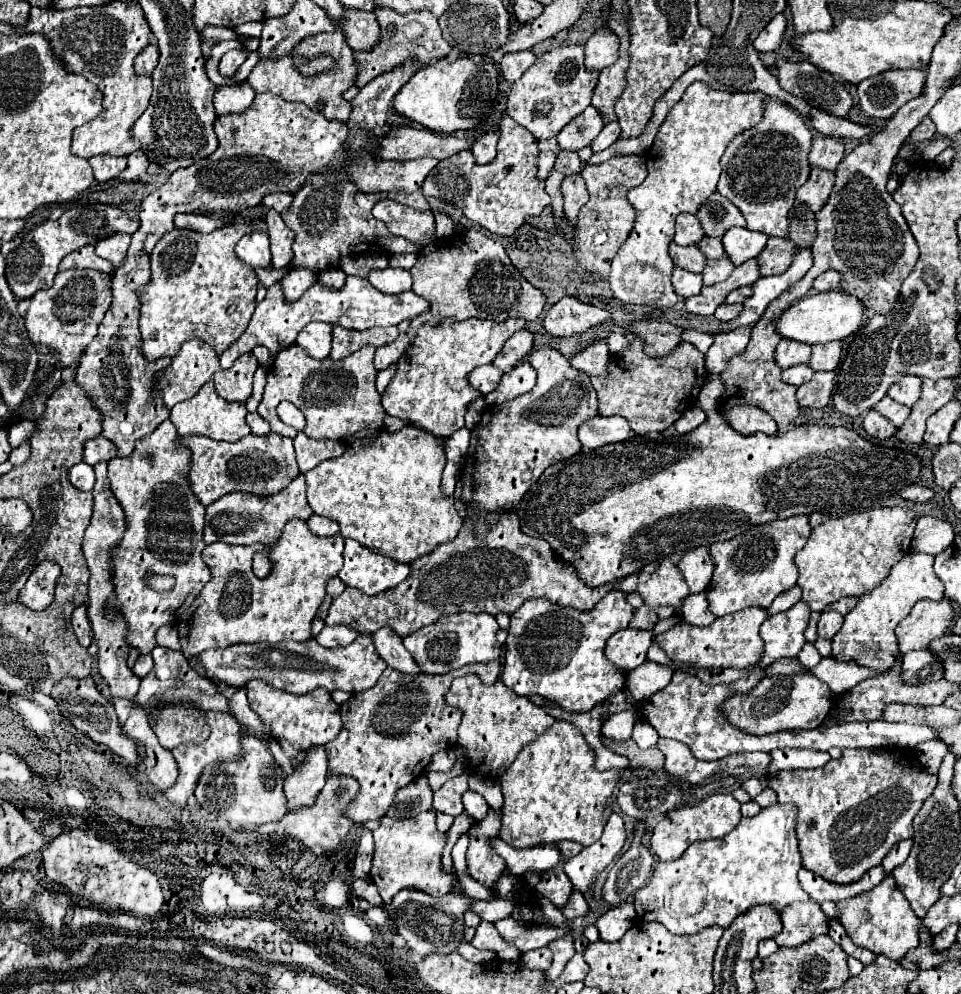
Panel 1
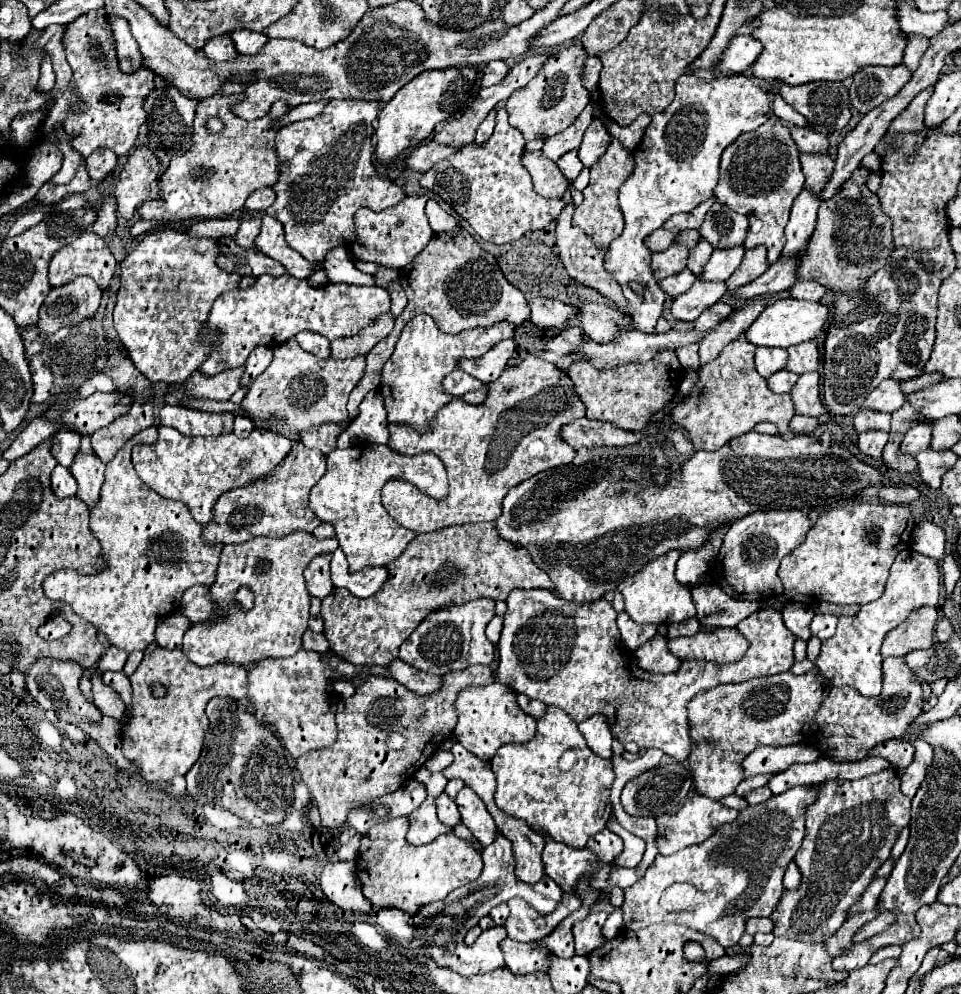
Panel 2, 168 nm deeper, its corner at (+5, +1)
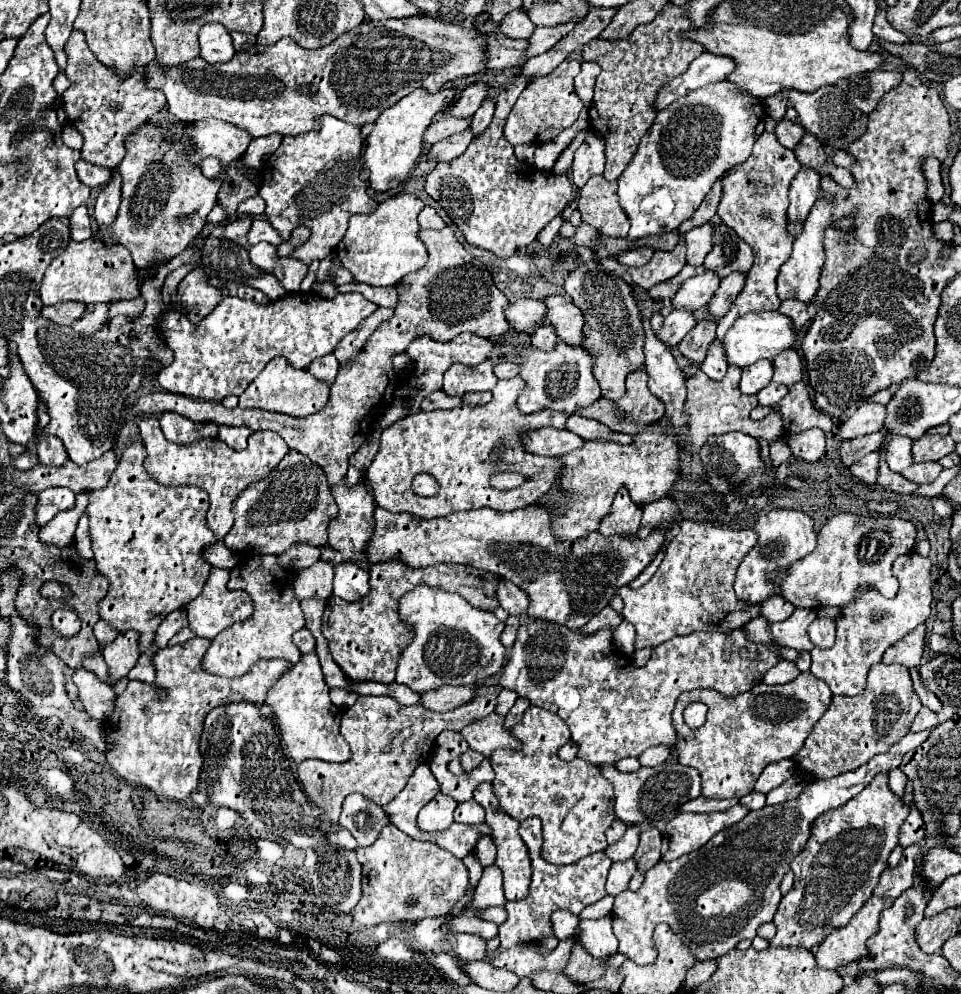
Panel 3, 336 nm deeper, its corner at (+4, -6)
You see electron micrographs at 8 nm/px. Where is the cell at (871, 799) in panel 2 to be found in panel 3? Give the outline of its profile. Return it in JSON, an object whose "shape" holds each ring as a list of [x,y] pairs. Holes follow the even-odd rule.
{"shape":[[[888,772],[874,780],[842,808],[818,816],[806,848],[792,860],[792,890],[782,896],[774,924],[778,928],[770,946],[798,946],[812,950],[830,930],[840,928],[872,896],[880,874],[888,866],[888,854],[898,844],[898,828],[910,808],[888,788]]]}

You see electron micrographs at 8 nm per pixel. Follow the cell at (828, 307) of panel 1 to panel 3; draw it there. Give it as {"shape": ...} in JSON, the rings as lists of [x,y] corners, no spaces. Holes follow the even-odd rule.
{"shape":[[[748,312],[728,328],[722,340],[722,348],[724,348],[726,362],[730,366],[746,368],[762,358],[772,360],[778,352],[794,346],[794,340],[796,340],[796,332],[790,324],[790,318],[782,316],[780,312]]]}

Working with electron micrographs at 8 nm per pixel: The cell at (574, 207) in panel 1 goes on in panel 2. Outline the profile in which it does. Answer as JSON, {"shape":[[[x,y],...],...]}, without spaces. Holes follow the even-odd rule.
{"shape":[[[571,201],[571,203],[567,203],[567,205],[563,207],[561,215],[559,215],[557,221],[555,221],[555,225],[557,225],[557,227],[555,227],[557,247],[559,247],[559,255],[561,255],[561,259],[563,259],[563,265],[565,265],[567,273],[569,273],[573,279],[577,279],[579,283],[583,283],[583,285],[587,285],[587,287],[593,287],[595,291],[599,291],[599,293],[603,293],[605,297],[613,299],[623,313],[629,313],[629,311],[627,311],[627,301],[625,301],[619,285],[613,285],[613,281],[609,281],[609,275],[607,275],[605,269],[603,269],[605,249],[597,249],[581,229],[577,229],[577,227],[571,225],[571,215],[573,215],[573,211],[575,211],[575,203]]]}

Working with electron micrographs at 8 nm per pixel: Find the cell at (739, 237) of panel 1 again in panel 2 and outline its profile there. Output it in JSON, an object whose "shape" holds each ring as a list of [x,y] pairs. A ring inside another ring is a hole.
{"shape":[[[743,245],[727,247],[727,249],[713,249],[713,255],[711,255],[709,263],[705,265],[705,273],[701,275],[701,279],[707,279],[707,281],[729,279],[733,269],[737,269],[741,265],[743,255],[745,255]]]}

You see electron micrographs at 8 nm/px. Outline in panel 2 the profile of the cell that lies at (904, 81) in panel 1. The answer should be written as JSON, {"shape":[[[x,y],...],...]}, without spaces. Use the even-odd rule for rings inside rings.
{"shape":[[[905,65],[867,67],[853,77],[853,85],[849,87],[851,105],[865,115],[895,97],[909,83],[909,79],[911,71]]]}

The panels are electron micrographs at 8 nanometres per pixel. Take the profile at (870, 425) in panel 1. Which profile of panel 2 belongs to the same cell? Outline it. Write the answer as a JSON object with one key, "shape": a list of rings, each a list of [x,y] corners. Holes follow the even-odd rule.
{"shape":[[[863,431],[857,439],[857,445],[863,453],[879,459],[881,451],[887,443],[887,437],[889,437],[889,433],[885,433],[885,431]]]}

